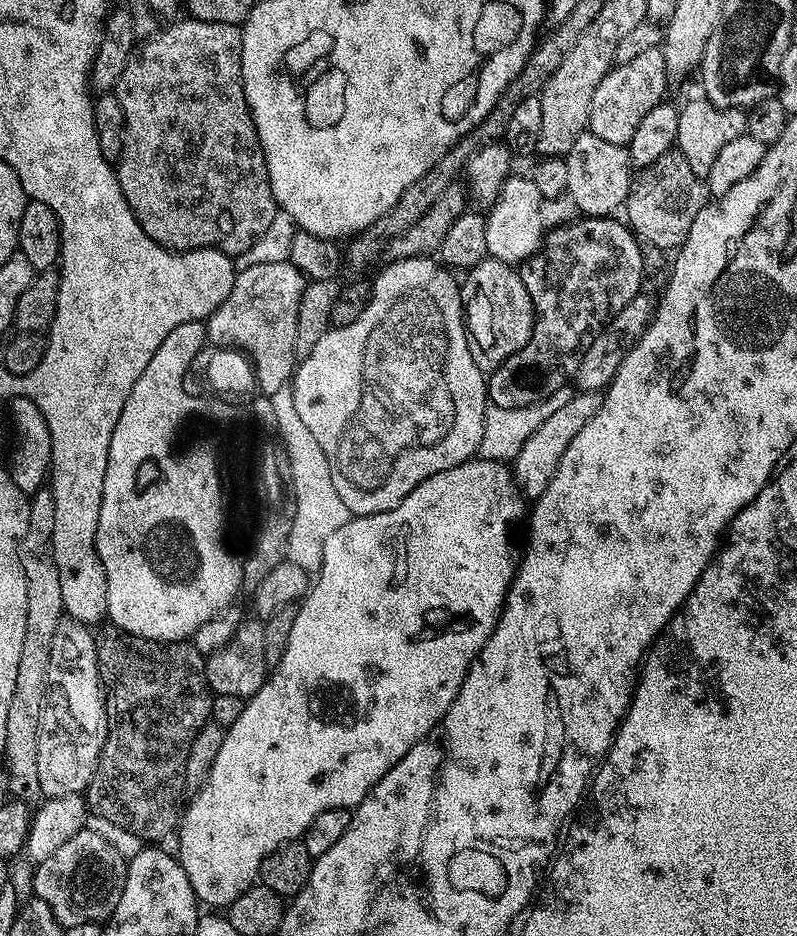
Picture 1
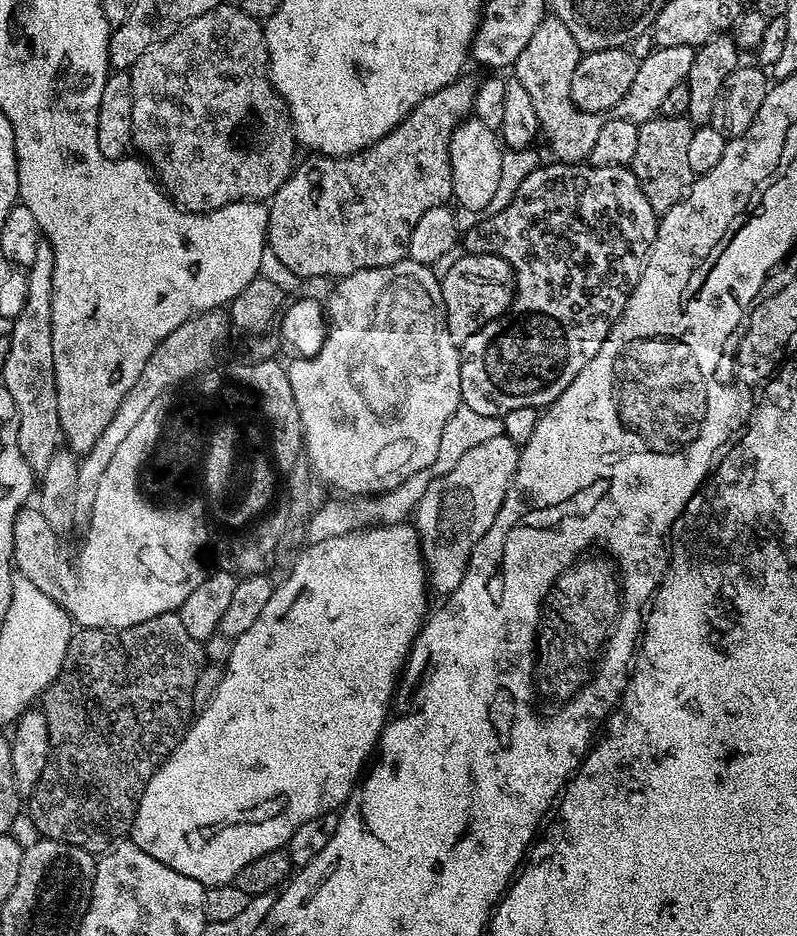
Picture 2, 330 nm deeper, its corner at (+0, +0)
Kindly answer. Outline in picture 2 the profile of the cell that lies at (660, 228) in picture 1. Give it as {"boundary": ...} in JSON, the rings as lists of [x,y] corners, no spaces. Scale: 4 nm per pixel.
{"boundary":[[[658,115],[640,125],[638,146],[634,149],[634,158],[630,165],[646,202],[658,214],[670,210],[692,188],[694,173],[690,170],[689,147],[693,123],[687,116]]]}

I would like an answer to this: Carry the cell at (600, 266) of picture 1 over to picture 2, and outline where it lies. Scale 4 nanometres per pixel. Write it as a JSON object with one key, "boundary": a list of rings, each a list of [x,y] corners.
{"boundary":[[[587,162],[578,164],[551,163],[541,163],[540,167],[528,175],[526,182],[522,182],[522,186],[518,186],[518,194],[514,194],[514,198],[510,202],[510,206],[506,206],[506,210],[493,216],[485,215],[483,218],[477,219],[476,224],[470,226],[470,230],[463,233],[462,236],[462,245],[467,255],[502,258],[512,267],[512,273],[516,275],[516,297],[512,300],[512,305],[509,306],[507,312],[501,314],[497,320],[492,320],[486,326],[482,326],[482,330],[470,334],[470,338],[466,338],[459,345],[460,398],[463,407],[474,410],[478,414],[490,414],[502,418],[506,414],[510,414],[510,410],[522,410],[522,406],[543,410],[549,404],[553,404],[562,394],[562,390],[566,390],[566,386],[570,386],[570,382],[574,382],[574,378],[578,378],[578,374],[588,365],[590,358],[594,358],[598,354],[598,350],[602,350],[602,342],[606,342],[610,330],[626,310],[626,302],[630,298],[634,286],[638,286],[638,278],[642,278],[644,263],[648,261],[648,255],[656,237],[658,213],[650,206],[650,202],[646,202],[646,194],[642,194],[642,186],[638,186],[638,178],[634,178],[631,167],[623,164],[594,166]]]}

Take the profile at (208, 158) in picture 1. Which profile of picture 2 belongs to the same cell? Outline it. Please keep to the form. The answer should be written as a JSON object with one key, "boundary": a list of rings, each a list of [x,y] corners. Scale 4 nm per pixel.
{"boundary":[[[221,2],[214,10],[202,14],[198,18],[188,20],[180,25],[178,31],[170,34],[166,42],[158,42],[131,69],[132,85],[134,86],[134,126],[132,127],[132,148],[135,149],[152,169],[155,179],[180,208],[187,212],[213,212],[222,206],[230,206],[243,200],[267,201],[292,175],[297,163],[298,145],[296,132],[292,129],[292,115],[288,112],[288,103],[274,90],[272,80],[268,77],[268,51],[264,37],[264,24],[250,18],[235,3]]]}

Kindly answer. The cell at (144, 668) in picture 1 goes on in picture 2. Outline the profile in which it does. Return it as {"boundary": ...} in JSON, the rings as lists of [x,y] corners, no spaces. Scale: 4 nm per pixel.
{"boundary":[[[179,611],[158,614],[158,618],[138,622],[129,628],[80,628],[73,631],[70,646],[66,646],[66,658],[62,662],[60,676],[48,687],[42,697],[42,711],[50,734],[50,754],[46,762],[46,770],[42,770],[42,778],[26,800],[26,812],[32,816],[34,826],[37,827],[39,835],[43,839],[66,842],[70,846],[78,846],[93,854],[103,854],[113,844],[123,841],[131,833],[138,802],[142,798],[150,778],[160,769],[160,765],[167,760],[170,753],[179,746],[181,738],[188,733],[188,725],[194,719],[192,702],[194,682],[198,682],[198,674],[204,667],[206,667],[206,661],[203,643],[190,638],[189,632],[182,626]]]}

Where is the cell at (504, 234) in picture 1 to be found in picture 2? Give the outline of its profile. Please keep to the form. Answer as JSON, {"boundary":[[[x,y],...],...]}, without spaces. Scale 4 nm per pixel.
{"boundary":[[[475,118],[461,120],[450,138],[450,166],[452,167],[452,194],[460,208],[468,208],[473,214],[483,213],[494,198],[498,177],[502,175],[502,158],[505,149],[497,129],[485,126]]]}

